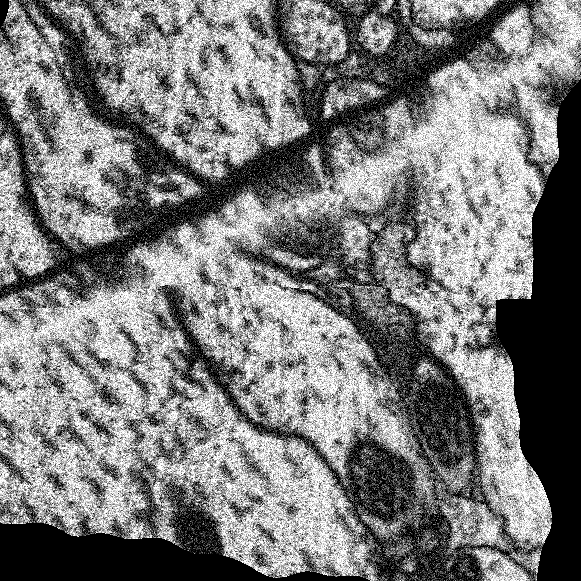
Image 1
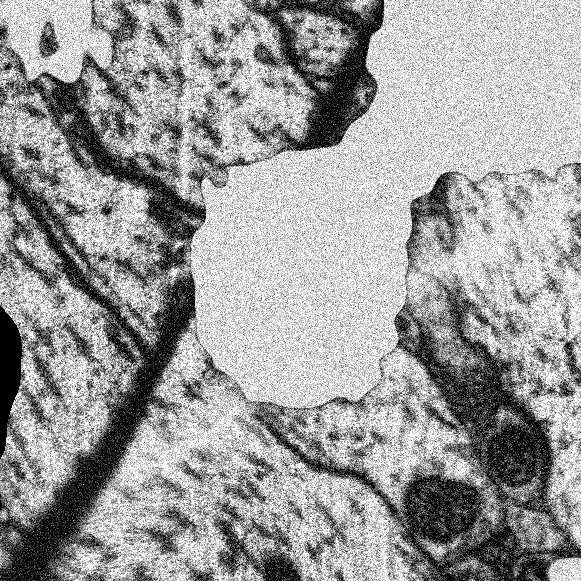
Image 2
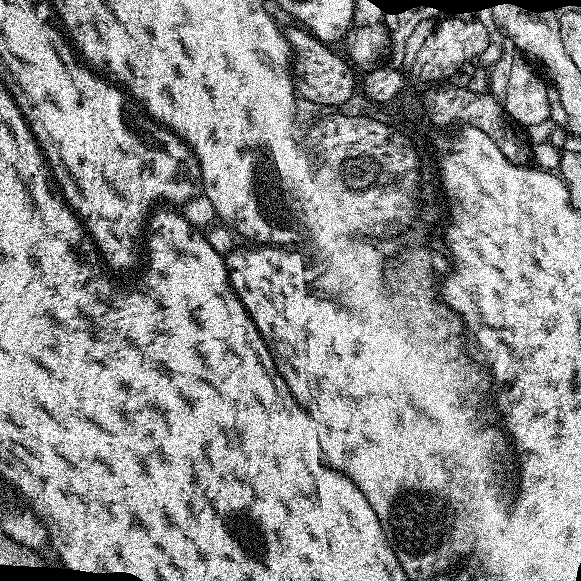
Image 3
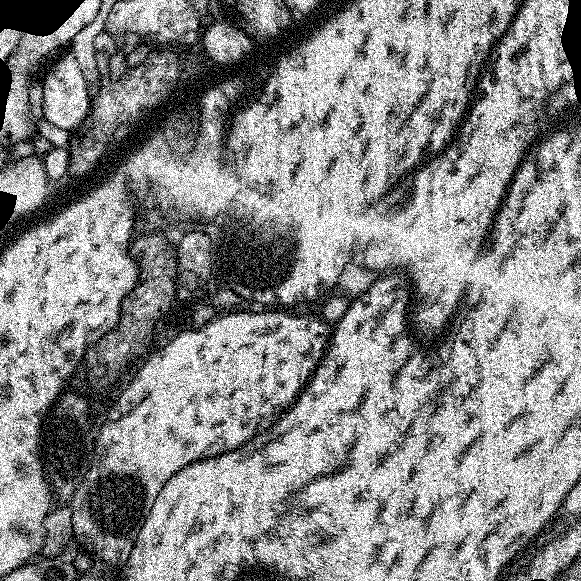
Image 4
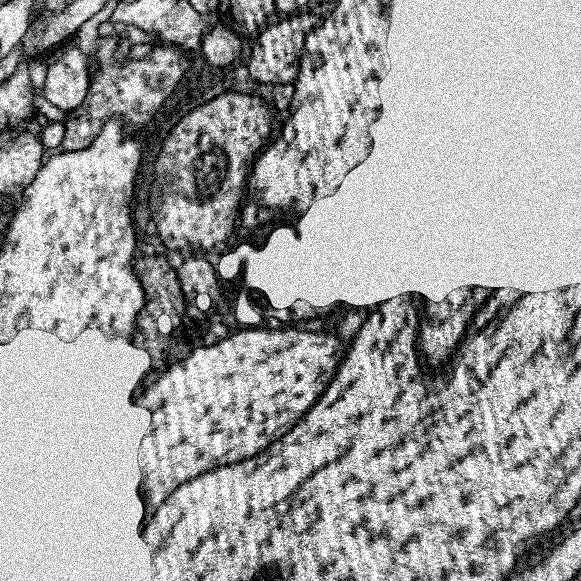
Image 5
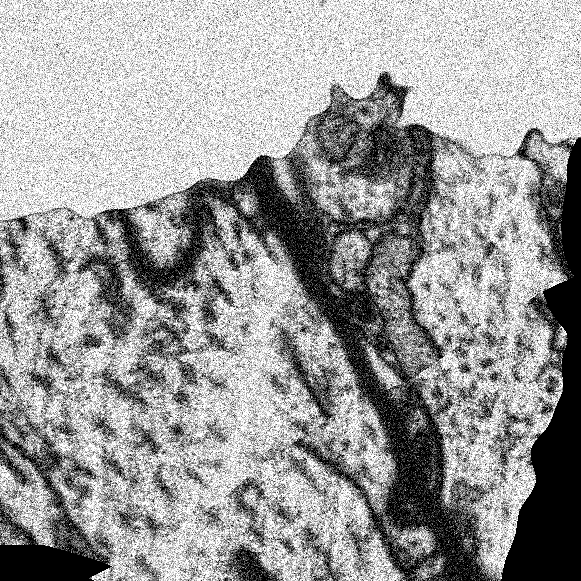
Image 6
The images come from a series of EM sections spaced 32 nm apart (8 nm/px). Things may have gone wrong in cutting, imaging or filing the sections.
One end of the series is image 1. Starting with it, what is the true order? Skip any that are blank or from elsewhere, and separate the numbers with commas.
1, 2, 3, 4, 5, 6

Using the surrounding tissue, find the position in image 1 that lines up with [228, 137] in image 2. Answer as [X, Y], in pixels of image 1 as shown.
[217, 103]

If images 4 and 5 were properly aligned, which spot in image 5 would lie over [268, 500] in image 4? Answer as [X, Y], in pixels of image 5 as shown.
[282, 496]

